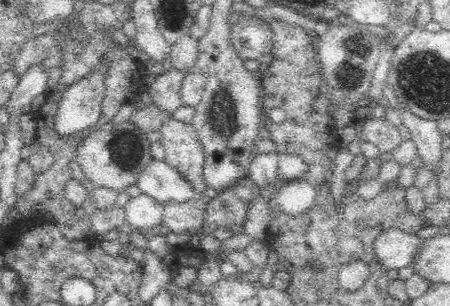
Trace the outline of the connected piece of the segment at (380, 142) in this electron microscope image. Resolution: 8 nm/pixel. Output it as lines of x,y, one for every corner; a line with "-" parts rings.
371,116
361,127
362,140
377,146
381,153
395,150
403,142
401,129
389,123
387,119
376,119

